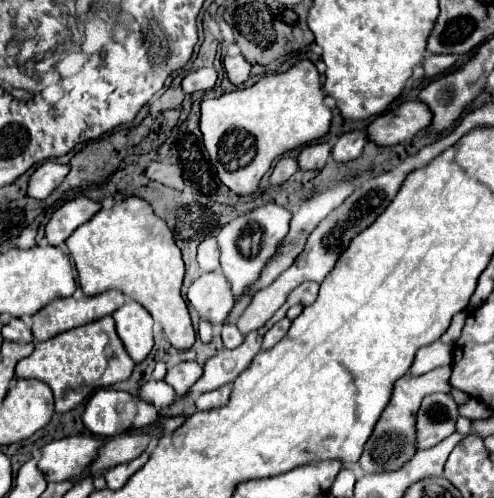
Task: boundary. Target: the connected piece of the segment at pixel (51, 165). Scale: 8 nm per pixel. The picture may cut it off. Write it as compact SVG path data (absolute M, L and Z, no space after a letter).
M47 160L31 174L27 196L35 200L45 200L63 182L67 174L69 174L69 164L57 164L55 160Z

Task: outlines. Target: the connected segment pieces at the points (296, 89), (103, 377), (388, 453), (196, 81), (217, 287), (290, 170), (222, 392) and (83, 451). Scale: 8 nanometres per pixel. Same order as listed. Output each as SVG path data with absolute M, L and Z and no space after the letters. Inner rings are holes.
M301 60L287 72L261 78L251 88L233 90L219 98L203 100L199 128L203 132L203 144L209 152L209 160L215 166L219 180L235 194L247 196L259 188L263 174L271 168L271 164L277 156L325 136L329 130L331 118L333 118L331 110L323 104L323 90L321 90L317 68L309 60Z
M111 316L99 318L85 326L61 332L45 342L37 342L31 356L17 362L15 374L19 378L37 378L45 382L55 396L55 412L63 414L77 408L93 390L107 388L115 382L127 380L133 372L133 360L127 356Z
M441 366L441 368L435 368L433 372L427 372L421 376L405 374L403 378L399 378L395 382L393 396L391 396L389 404L385 406L381 418L377 420L375 430L373 430L371 438L367 440L365 450L359 458L359 464L367 474L397 470L397 468L401 468L401 464L405 464L415 454L415 450L413 450L413 416L415 416L423 396L433 394L433 392L451 392L449 376L451 376L451 366Z
M201 68L201 70L195 70L195 72L189 72L183 82L181 82L181 88L185 94L191 94L191 92L197 92L197 90L211 90L217 82L217 72L213 68Z
M221 270L201 274L191 284L187 298L199 312L199 316L209 320L211 324L223 324L223 320L227 318L235 304L231 284Z
M283 156L275 168L273 168L273 174L271 174L271 182L273 184L283 184L285 180L289 180L295 172L299 170L299 164L293 156Z
M221 386L213 392L205 392L197 398L197 410L213 410L213 408L221 408L229 402L229 396L231 396L231 386Z
M69 436L49 442L41 448L39 470L49 482L77 478L93 464L93 460L97 460L103 446L105 442L93 436Z

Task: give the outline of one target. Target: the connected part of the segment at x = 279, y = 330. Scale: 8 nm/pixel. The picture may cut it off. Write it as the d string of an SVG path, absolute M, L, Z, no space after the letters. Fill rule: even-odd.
M285 318L285 320L279 320L273 328L269 328L269 332L263 336L263 344L261 344L261 350L271 350L289 330L291 326L291 320Z

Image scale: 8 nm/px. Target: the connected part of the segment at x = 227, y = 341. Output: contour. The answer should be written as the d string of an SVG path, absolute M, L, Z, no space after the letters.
M235 324L222 327L221 338L225 349L232 350L242 344L244 336L239 332Z

